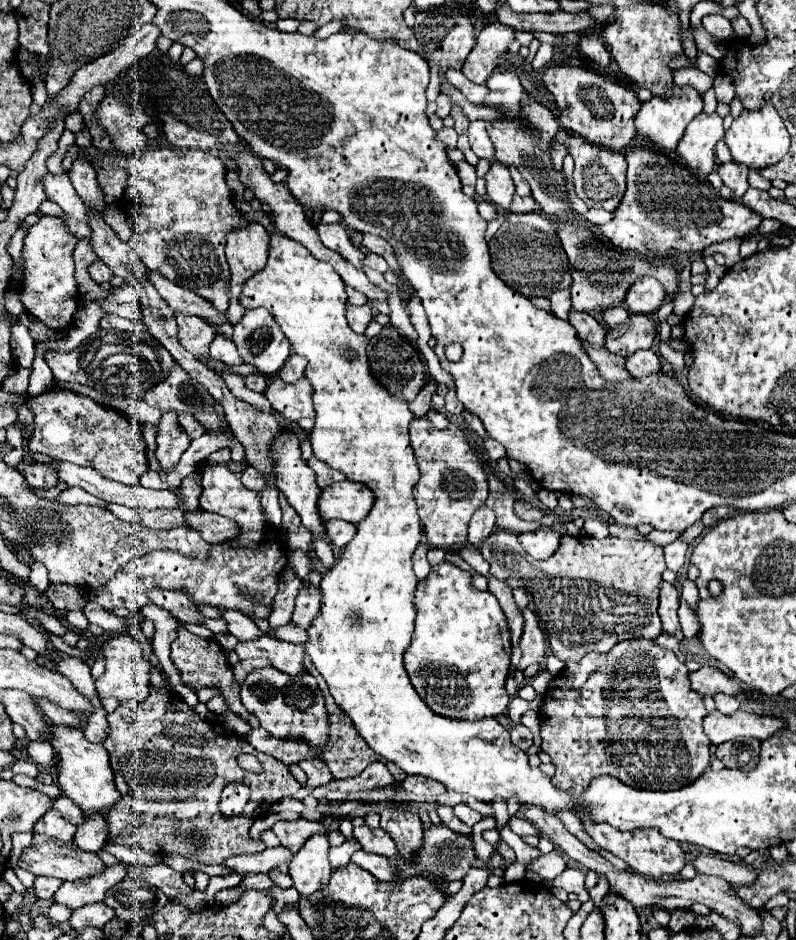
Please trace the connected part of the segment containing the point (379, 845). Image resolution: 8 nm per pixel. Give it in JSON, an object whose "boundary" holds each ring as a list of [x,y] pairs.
{"boundary":[[[361,826],[361,828],[353,828],[353,834],[355,834],[355,838],[363,850],[395,858],[397,846],[395,846],[395,842],[391,842],[391,836],[385,830]]]}

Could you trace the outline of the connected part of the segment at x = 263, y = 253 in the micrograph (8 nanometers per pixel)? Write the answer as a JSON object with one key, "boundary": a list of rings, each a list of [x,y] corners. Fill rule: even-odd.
{"boundary":[[[255,220],[233,228],[225,236],[225,254],[231,268],[231,302],[227,310],[231,324],[239,322],[239,318],[245,314],[243,306],[239,306],[243,282],[261,270],[267,262],[267,238],[269,234],[265,226]]]}

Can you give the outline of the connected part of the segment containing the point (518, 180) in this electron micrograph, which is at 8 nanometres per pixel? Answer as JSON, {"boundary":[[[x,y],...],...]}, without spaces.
{"boundary":[[[509,166],[509,172],[511,172],[513,182],[515,182],[515,186],[517,186],[517,194],[519,194],[519,196],[531,196],[531,188],[529,188],[529,184],[521,178],[519,170],[517,170],[515,166]]]}

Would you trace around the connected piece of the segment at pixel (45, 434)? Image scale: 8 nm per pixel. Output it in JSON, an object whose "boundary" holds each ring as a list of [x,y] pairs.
{"boundary":[[[57,388],[31,396],[27,400],[29,410],[33,412],[33,436],[29,442],[31,452],[49,454],[55,460],[71,462],[79,466],[95,468],[103,478],[137,486],[141,476],[149,470],[147,446],[141,436],[141,428],[131,424],[113,408],[103,408],[89,396],[75,394],[71,390]]]}

